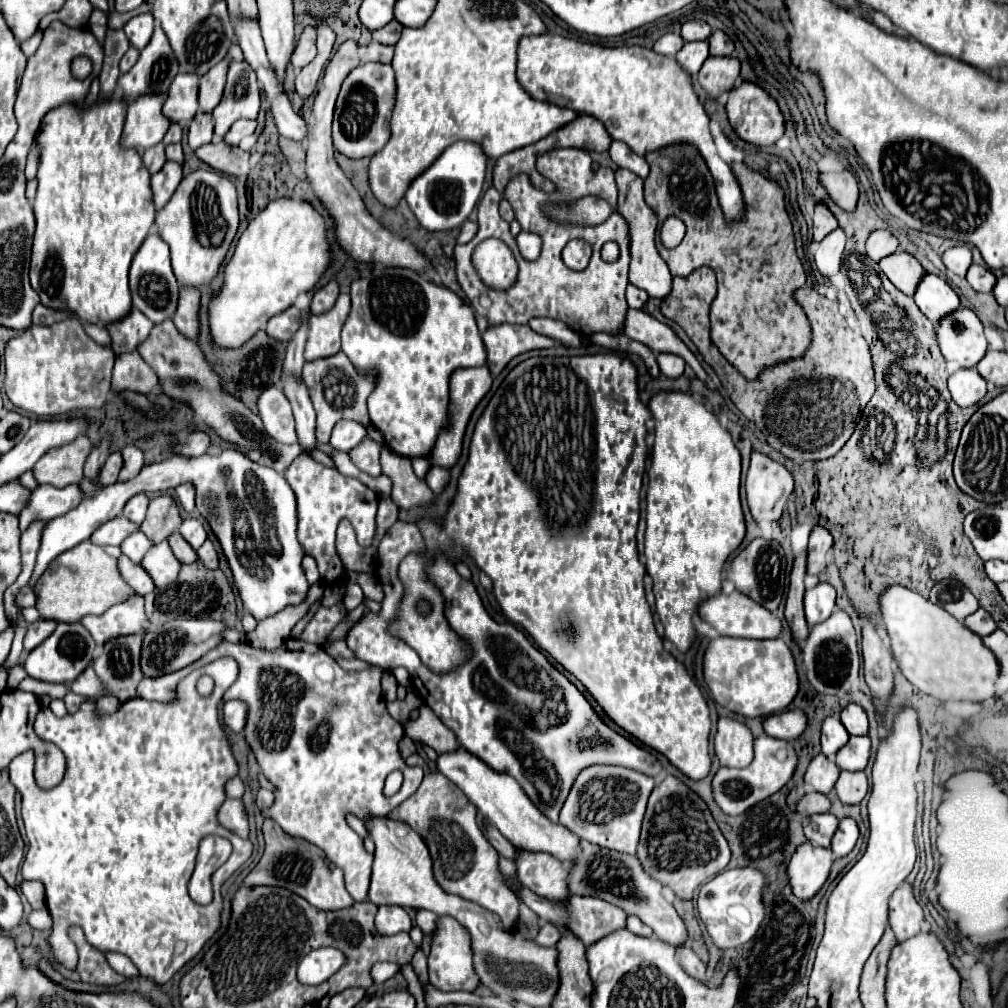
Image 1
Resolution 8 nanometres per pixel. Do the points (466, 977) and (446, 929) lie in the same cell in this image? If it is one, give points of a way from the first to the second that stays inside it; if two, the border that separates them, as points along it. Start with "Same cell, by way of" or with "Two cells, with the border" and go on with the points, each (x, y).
Same cell, by way of (447, 953)

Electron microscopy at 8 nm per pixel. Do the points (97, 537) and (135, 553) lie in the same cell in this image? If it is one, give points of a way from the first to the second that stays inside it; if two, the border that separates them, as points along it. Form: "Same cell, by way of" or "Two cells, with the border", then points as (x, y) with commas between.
Two cells, with the border (120, 546), (120, 544), (133, 531), (139, 529)

